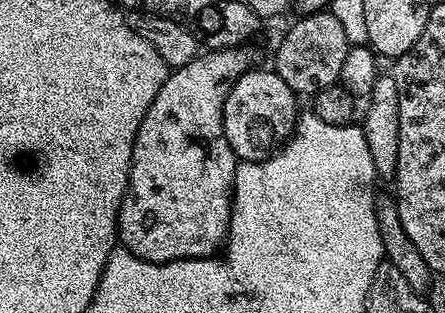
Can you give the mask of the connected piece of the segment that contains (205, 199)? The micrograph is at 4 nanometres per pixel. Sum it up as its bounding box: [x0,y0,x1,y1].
[117,48,255,264]

